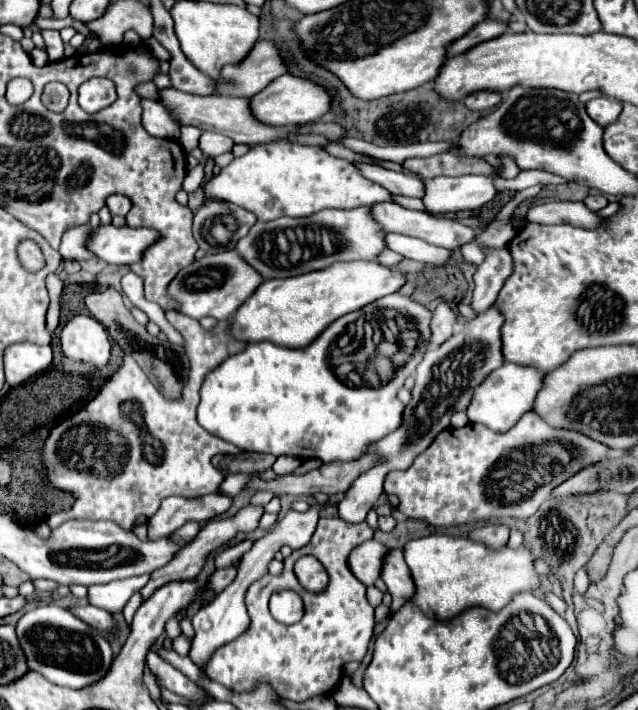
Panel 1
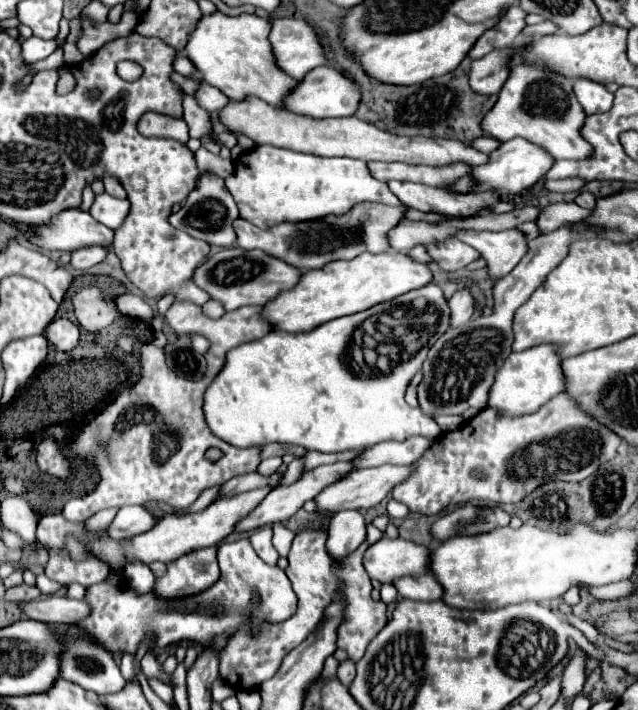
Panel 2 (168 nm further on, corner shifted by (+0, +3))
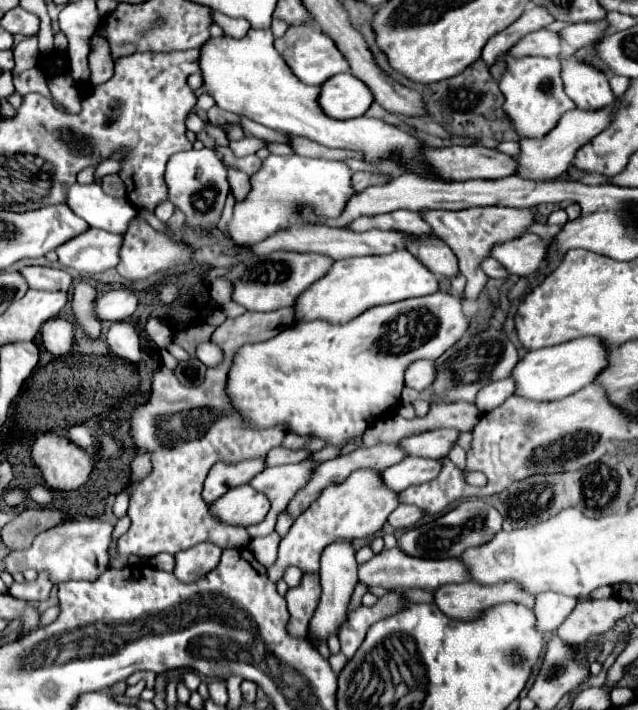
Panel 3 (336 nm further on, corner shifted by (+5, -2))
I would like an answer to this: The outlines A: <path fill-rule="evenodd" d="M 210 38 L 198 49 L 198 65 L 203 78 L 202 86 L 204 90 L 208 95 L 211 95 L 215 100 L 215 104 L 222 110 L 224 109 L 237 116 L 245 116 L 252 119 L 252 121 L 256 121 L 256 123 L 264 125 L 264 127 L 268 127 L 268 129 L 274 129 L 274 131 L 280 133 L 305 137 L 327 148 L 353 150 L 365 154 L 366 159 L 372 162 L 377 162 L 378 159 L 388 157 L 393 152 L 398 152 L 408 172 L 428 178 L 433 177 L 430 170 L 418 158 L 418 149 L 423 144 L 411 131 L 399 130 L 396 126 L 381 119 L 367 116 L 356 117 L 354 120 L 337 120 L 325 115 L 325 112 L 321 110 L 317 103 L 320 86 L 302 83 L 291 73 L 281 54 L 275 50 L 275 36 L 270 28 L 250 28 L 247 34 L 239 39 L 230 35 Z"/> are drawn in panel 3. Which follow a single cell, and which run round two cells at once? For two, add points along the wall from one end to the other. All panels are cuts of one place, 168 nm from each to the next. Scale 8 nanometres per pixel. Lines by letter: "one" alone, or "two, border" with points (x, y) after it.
A: one

